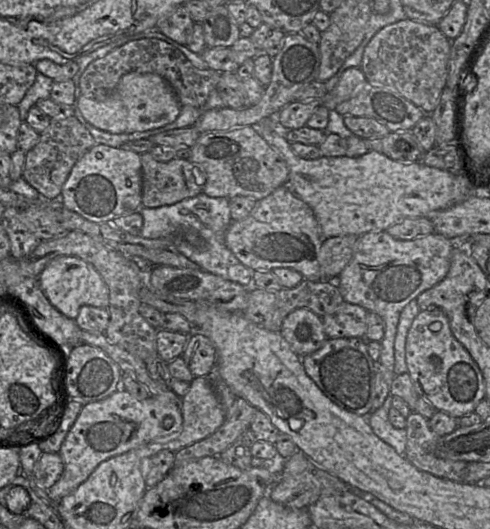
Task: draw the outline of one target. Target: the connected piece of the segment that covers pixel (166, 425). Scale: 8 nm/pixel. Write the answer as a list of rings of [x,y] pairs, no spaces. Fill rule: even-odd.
[[[121,388],[102,400],[86,403],[58,452],[64,463],[64,471],[54,485],[44,490],[53,502],[58,502],[77,489],[101,462],[156,438],[175,437],[182,426],[180,404],[156,396],[140,399]]]

